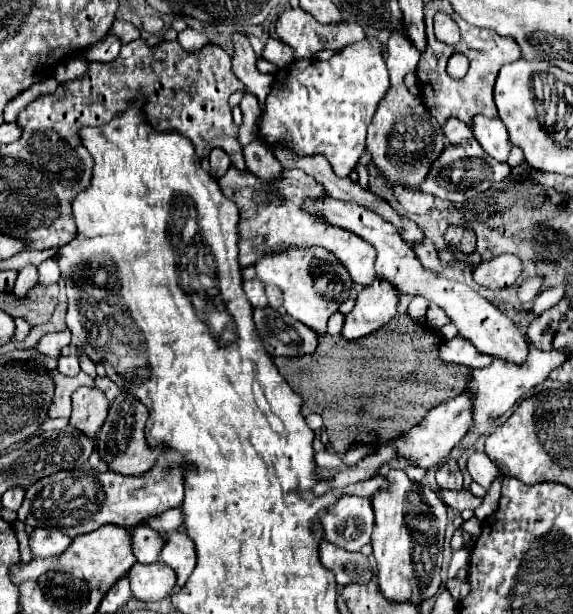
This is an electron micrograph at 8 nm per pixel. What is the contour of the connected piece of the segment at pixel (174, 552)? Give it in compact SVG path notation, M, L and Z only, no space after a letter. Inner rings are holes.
M184 530L170 534L170 538L162 550L162 562L168 564L178 574L176 586L184 588L186 580L190 578L190 574L196 566L196 550Z

